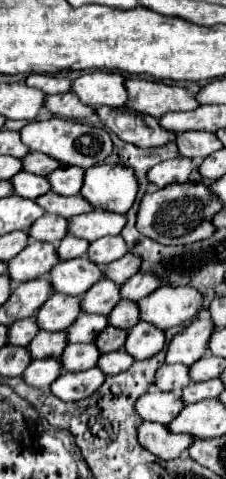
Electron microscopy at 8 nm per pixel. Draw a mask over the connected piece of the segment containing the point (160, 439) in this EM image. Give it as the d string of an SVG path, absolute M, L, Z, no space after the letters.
M141 422L137 426L137 436L139 442L149 452L155 452L155 456L159 456L161 460L173 460L183 456L195 440L193 436L173 434L167 426L155 422Z

